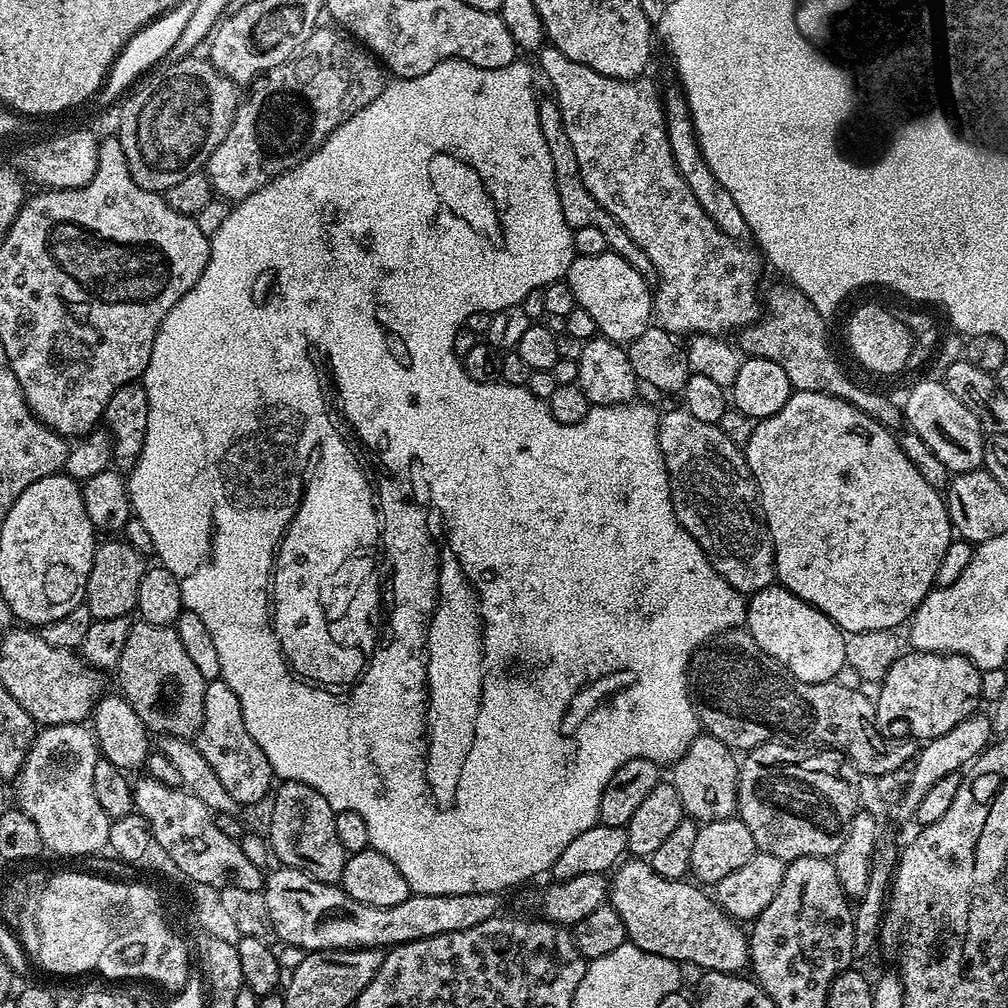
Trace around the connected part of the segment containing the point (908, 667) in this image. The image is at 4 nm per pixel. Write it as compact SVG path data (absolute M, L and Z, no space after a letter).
M905 651L890 666L886 678L878 685L880 693L874 696L877 730L881 736L896 742L909 738L927 742L946 734L946 730L977 711L976 703L982 700L981 673L972 661L952 652Z

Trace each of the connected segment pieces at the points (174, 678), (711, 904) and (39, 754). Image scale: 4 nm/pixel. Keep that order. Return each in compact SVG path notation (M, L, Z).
M143 622L133 623L126 638L126 647L122 649L122 658L118 665L120 672L120 688L128 705L138 714L138 718L148 729L149 733L161 736L195 737L204 721L204 699L206 690L202 674L194 666L190 654L182 647L182 638L178 638L175 627L154 626Z
M628 858L611 873L608 900L622 918L628 940L644 952L685 965L697 964L700 970L743 973L750 964L750 940L745 929L743 932L703 887L688 883L687 879L671 880L654 874L647 859Z
M54 724L44 726L37 731L32 748L24 758L24 766L20 770L20 775L15 781L16 784L16 800L19 811L25 812L34 822L34 826L38 826L38 834L42 834L42 842L45 849L50 853L57 852L60 856L92 856L95 852L104 852L108 846L108 825L110 817L106 814L106 810L102 810L102 806L98 806L98 798L94 798L94 762L98 758L98 745L96 737L84 724Z

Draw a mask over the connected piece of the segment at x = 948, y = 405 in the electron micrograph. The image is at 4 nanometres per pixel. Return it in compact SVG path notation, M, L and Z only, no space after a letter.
M939 379L924 380L921 384L914 385L908 392L908 401L903 401L902 407L907 427L916 432L918 438L922 438L922 442L926 442L930 450L934 450L934 454L938 454L941 462L948 467L949 473L974 472L983 465L986 432L980 418L966 410L966 406L962 406L962 402L958 402L958 398L954 398L954 394L950 394L950 390Z

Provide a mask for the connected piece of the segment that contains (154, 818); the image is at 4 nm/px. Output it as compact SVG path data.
M151 778L143 779L137 779L134 784L135 811L146 818L155 847L161 848L165 852L163 855L176 863L181 877L189 876L192 884L205 883L218 889L237 887L255 892L263 889L265 873L242 854L237 841L226 838L226 834L218 830L214 813L209 808L180 788L170 788Z

